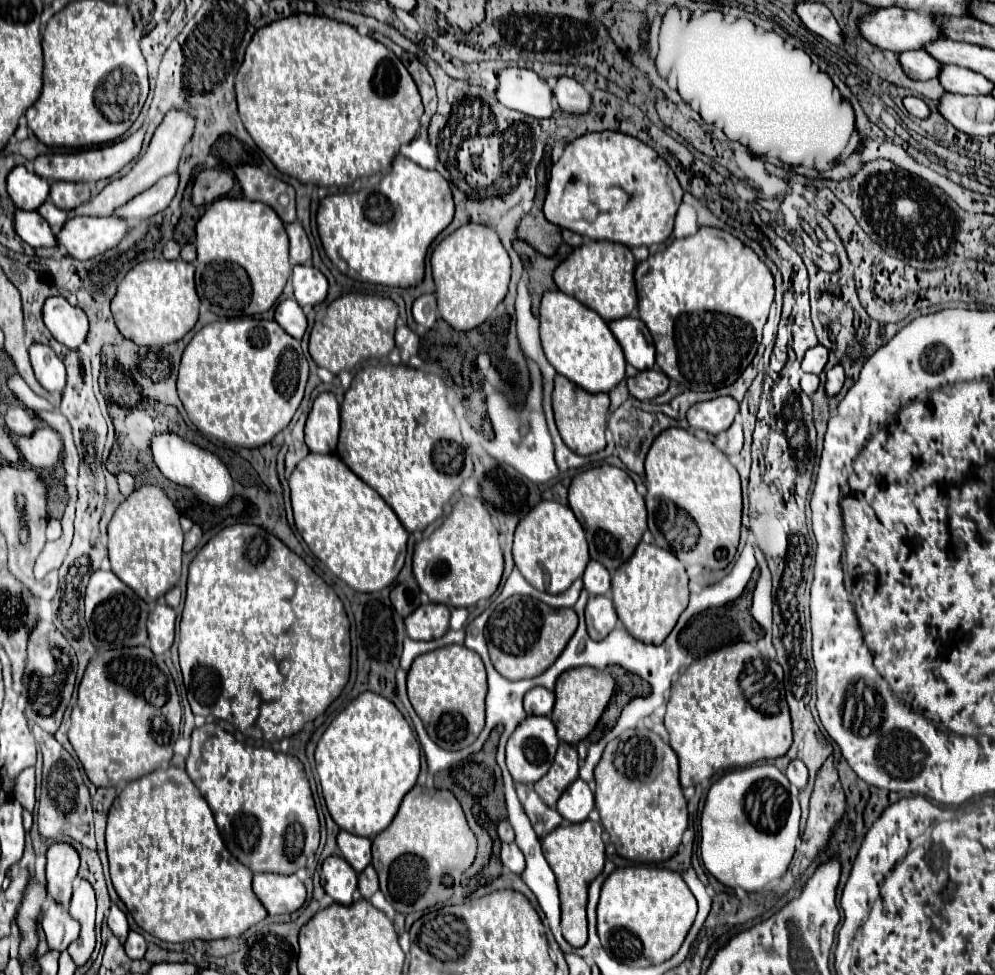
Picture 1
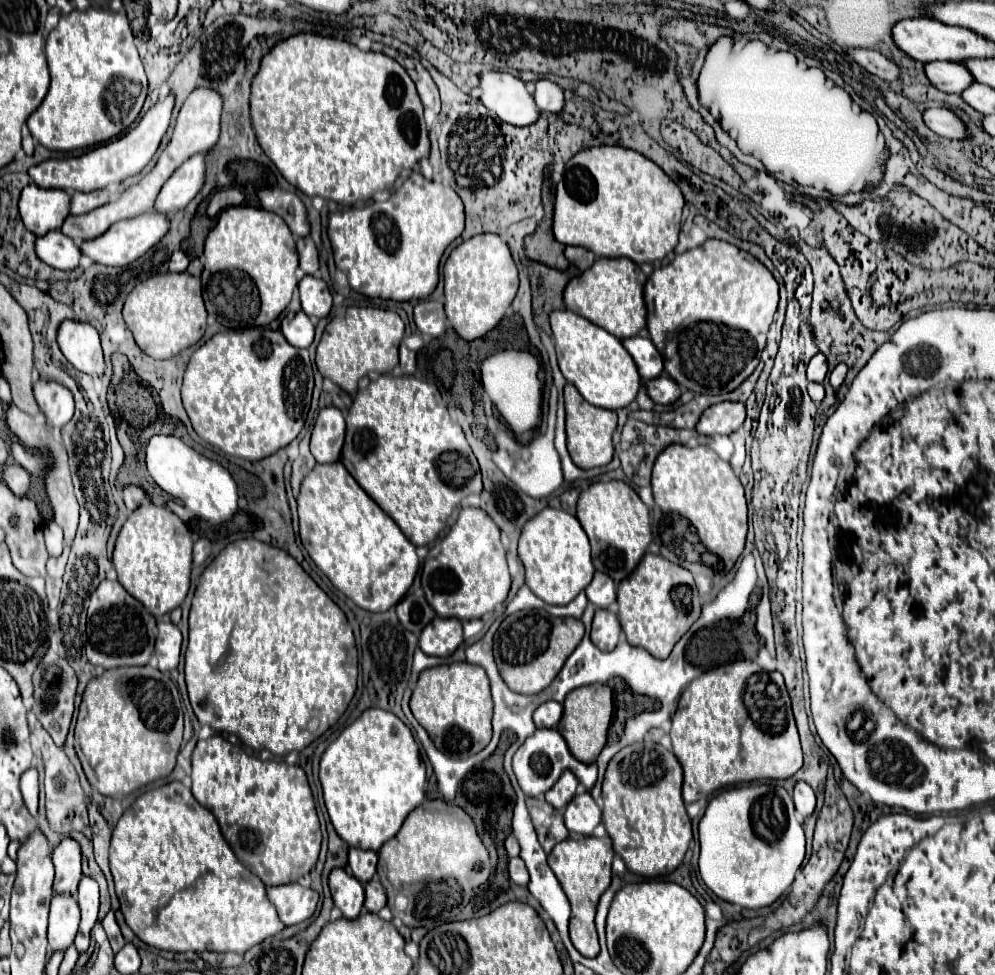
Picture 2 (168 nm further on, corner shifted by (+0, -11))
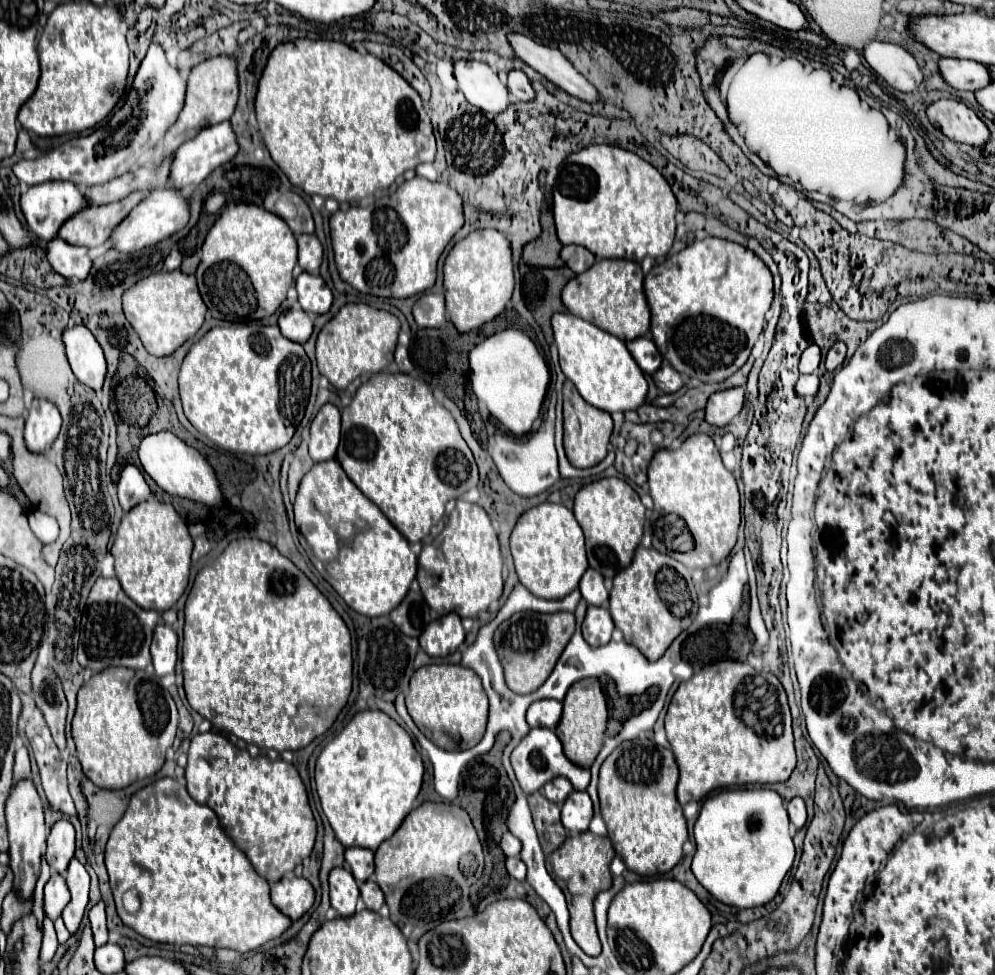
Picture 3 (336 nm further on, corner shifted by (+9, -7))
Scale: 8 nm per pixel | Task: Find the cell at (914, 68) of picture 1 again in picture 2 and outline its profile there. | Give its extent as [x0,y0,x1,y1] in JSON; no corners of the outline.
[924,62,974,94]

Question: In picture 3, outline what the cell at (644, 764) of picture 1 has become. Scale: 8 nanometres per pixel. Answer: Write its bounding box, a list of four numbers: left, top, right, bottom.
[599,738,687,876]

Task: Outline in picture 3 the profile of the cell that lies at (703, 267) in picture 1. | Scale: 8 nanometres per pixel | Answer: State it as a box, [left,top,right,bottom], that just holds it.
[645,238,773,382]

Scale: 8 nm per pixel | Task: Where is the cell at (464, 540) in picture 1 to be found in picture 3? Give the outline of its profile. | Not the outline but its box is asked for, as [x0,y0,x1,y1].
[417,500,503,618]

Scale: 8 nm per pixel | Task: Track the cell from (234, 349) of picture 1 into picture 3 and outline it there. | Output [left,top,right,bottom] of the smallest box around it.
[179,322,311,454]

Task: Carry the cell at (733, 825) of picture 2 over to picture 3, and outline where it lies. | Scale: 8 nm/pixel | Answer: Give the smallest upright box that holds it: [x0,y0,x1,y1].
[691,788,795,908]

